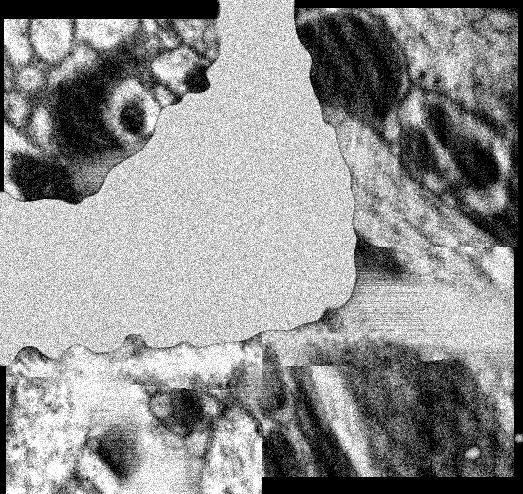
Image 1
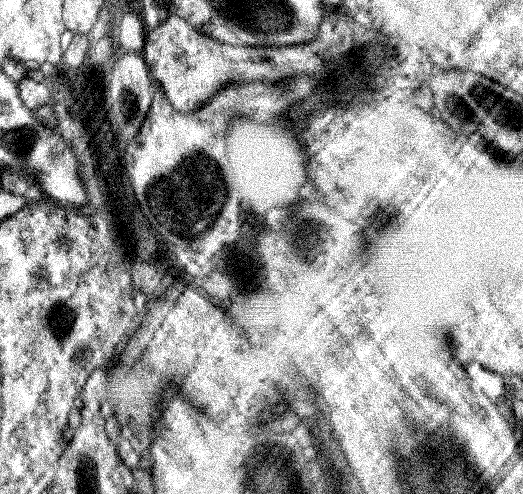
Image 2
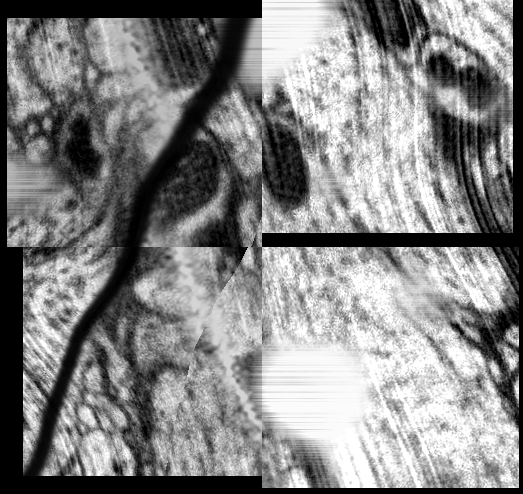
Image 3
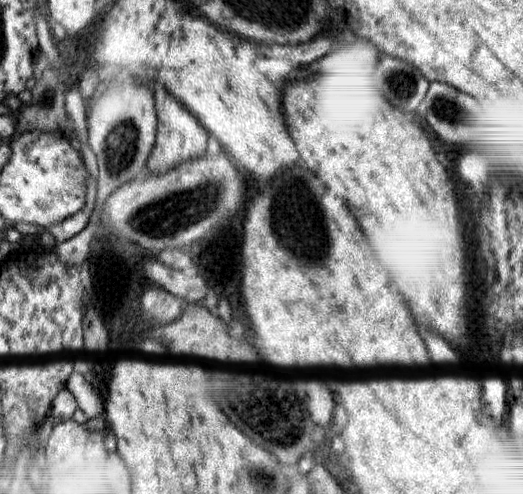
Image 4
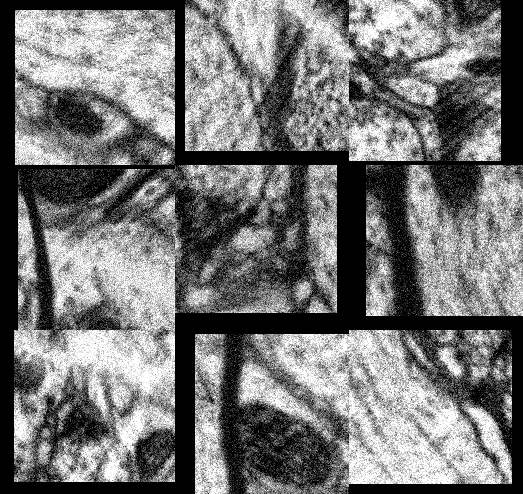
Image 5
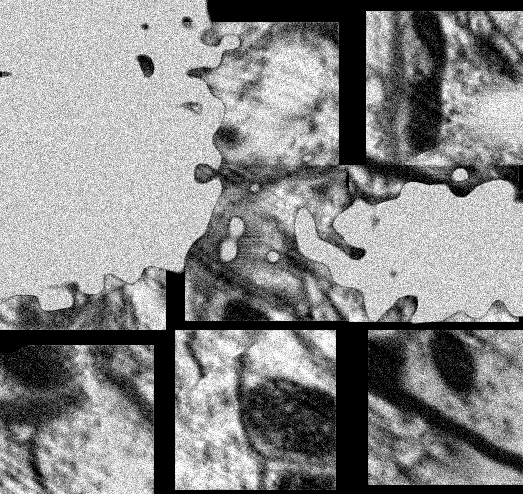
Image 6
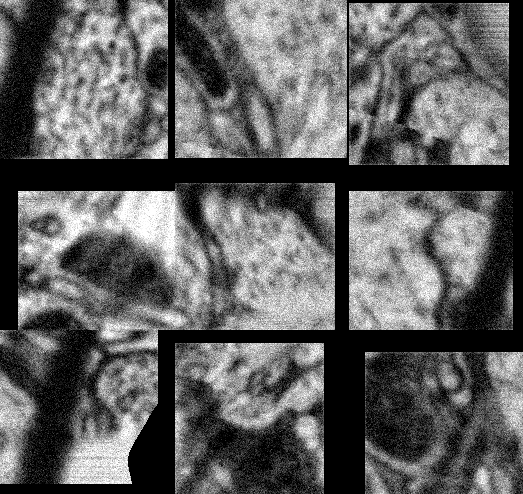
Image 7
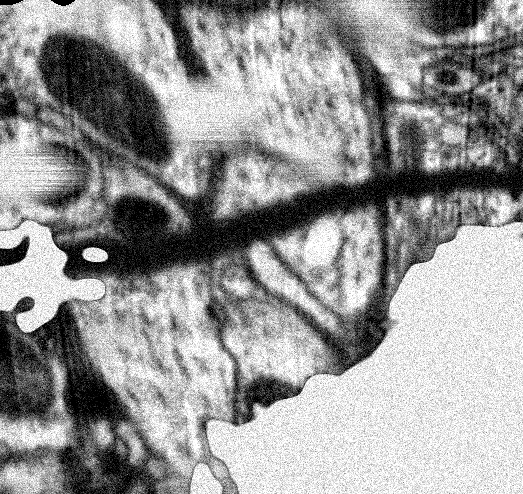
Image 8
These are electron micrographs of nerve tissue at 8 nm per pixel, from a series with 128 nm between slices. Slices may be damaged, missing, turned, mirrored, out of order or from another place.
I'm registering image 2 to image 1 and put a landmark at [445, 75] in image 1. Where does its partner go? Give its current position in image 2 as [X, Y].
[480, 53]

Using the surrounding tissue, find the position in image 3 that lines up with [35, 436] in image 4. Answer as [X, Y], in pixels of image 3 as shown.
[61, 435]

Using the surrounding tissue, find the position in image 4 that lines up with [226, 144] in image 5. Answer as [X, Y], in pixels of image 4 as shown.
[376, 342]

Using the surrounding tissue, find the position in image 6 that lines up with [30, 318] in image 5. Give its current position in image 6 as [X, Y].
[481, 169]

